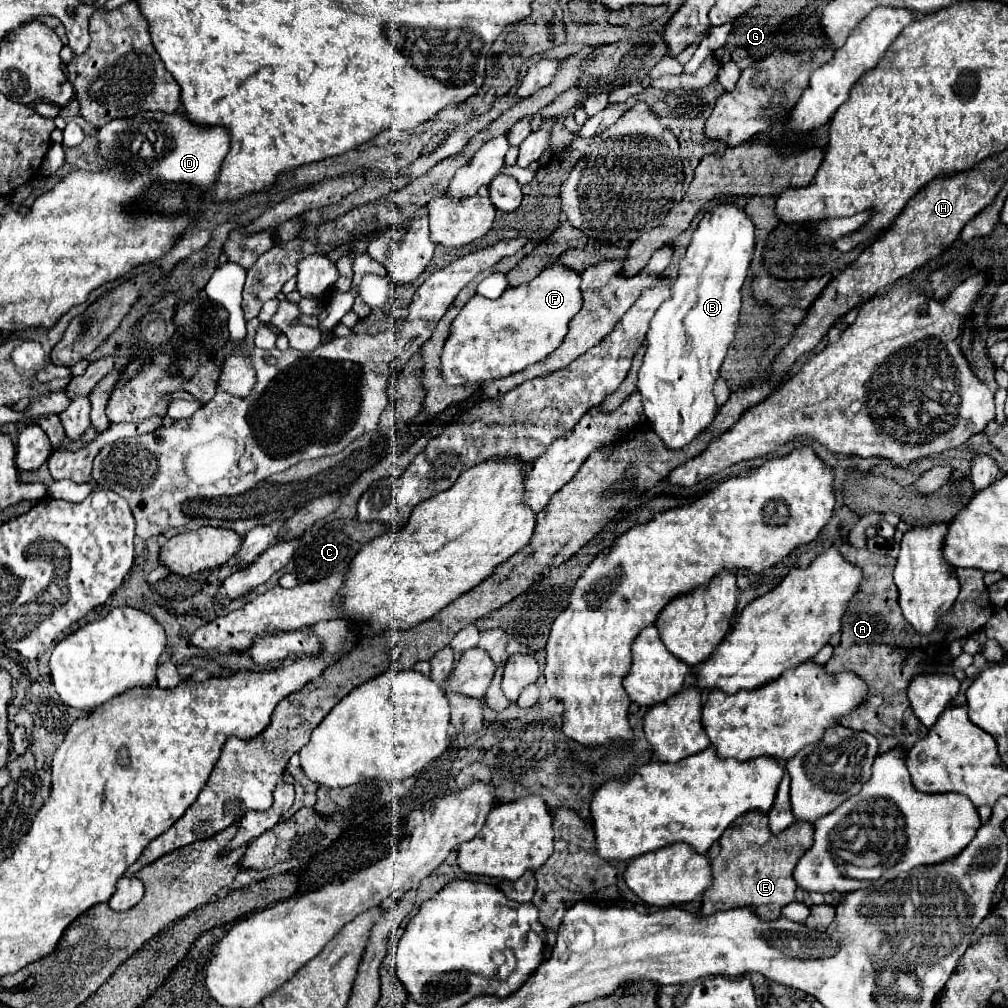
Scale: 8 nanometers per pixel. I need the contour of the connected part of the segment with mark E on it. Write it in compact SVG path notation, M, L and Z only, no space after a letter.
M762 813L740 815L720 837L720 853L712 861L712 885L702 893L702 915L750 907L762 921L780 917L780 909L794 901L796 881L792 871L812 847L812 827L796 823L780 835L772 835L768 817Z

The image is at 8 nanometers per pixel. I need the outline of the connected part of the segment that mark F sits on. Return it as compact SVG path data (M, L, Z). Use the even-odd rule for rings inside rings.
M550 265L530 283L508 287L498 299L474 295L452 321L450 337L442 349L440 373L448 385L464 381L480 383L508 377L542 361L560 347L570 319L580 311L580 273L564 265Z

